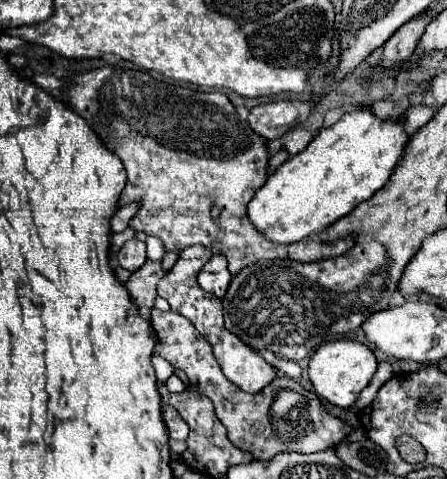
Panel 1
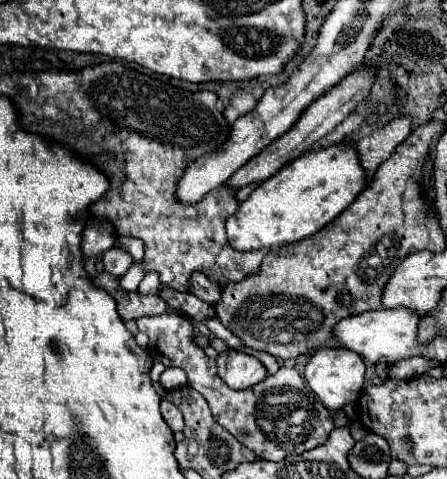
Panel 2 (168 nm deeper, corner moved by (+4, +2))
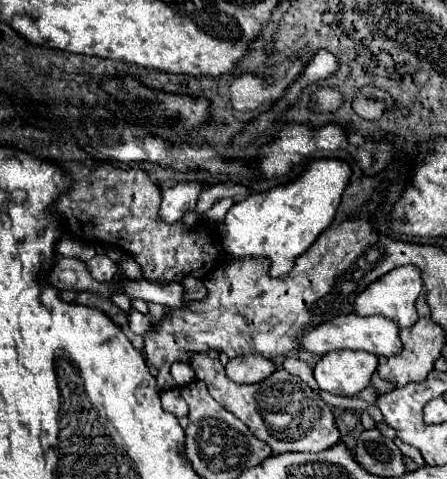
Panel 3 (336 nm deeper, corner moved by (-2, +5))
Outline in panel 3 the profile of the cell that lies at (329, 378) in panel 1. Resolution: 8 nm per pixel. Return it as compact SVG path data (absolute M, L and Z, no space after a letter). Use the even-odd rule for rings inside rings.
M332 351L314 367L314 379L320 389L332 395L352 397L370 385L378 367L378 357L366 351Z

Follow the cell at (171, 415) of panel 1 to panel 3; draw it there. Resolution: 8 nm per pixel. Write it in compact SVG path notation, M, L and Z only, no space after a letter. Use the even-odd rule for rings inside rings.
M164 389L164 391L160 391L160 399L162 399L162 407L168 413L172 413L176 417L186 417L188 415L188 405L180 397L180 389Z

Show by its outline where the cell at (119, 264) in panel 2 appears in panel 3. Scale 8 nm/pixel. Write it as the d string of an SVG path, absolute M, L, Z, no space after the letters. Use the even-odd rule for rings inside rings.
M96 255L96 257L88 259L86 267L96 281L112 281L118 273L118 265L104 255Z

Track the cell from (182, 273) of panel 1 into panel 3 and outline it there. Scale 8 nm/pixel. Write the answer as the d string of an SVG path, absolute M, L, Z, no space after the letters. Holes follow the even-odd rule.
M248 355L248 357L236 357L230 359L226 365L226 375L236 383L258 383L266 379L272 371L276 371L276 365L260 355Z

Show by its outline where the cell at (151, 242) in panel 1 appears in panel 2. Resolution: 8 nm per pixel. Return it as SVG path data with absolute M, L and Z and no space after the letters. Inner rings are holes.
M142 260L136 262L136 264L132 264L130 270L120 278L120 284L122 284L124 290L136 290L138 288L138 284L142 282L142 278L146 276L146 272L142 272L142 264L144 264Z

